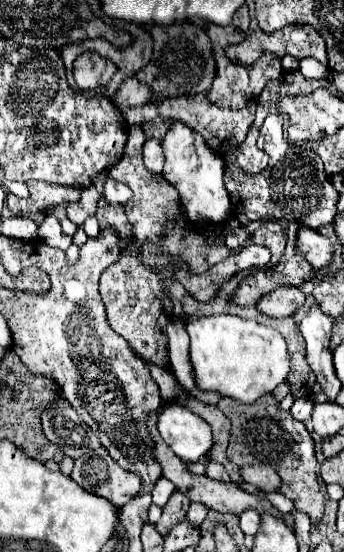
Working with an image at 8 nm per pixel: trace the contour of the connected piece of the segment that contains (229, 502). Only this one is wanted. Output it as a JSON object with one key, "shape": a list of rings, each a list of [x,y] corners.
{"shape":[[[158,409],[158,413],[154,413],[154,415],[148,415],[148,429],[150,429],[150,433],[152,433],[152,439],[156,441],[156,459],[158,459],[158,463],[162,465],[162,477],[166,477],[168,481],[172,481],[174,487],[176,487],[182,495],[186,495],[190,501],[200,501],[200,503],[204,503],[204,505],[208,505],[210,509],[220,511],[220,513],[234,513],[234,515],[240,515],[240,513],[246,511],[246,509],[254,509],[254,511],[258,511],[258,513],[282,515],[282,513],[276,511],[266,499],[258,499],[256,495],[242,491],[242,489],[236,487],[234,483],[222,483],[222,481],[208,479],[206,475],[192,475],[192,473],[188,473],[184,461],[176,459],[176,455],[172,455],[172,451],[168,451],[168,445],[160,439],[160,435],[158,435],[158,431],[156,431],[156,421],[158,421],[160,411],[162,411],[162,409]]]}

